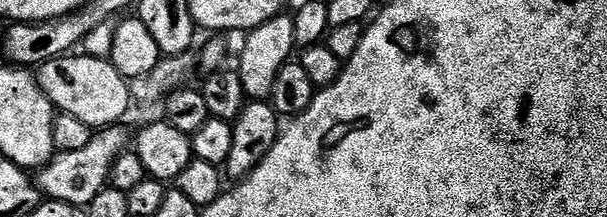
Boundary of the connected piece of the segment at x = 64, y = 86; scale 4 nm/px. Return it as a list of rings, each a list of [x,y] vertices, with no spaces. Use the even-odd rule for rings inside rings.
[[[67,55],[57,57],[46,62],[37,70],[36,76],[45,92],[48,94],[50,101],[53,103],[58,113],[67,113],[76,115],[80,123],[88,123],[91,129],[102,131],[107,126],[117,126],[122,120],[121,117],[132,108],[130,97],[130,82],[127,78],[116,71],[116,67],[108,59],[102,61],[98,57],[74,57],[78,55]]]

